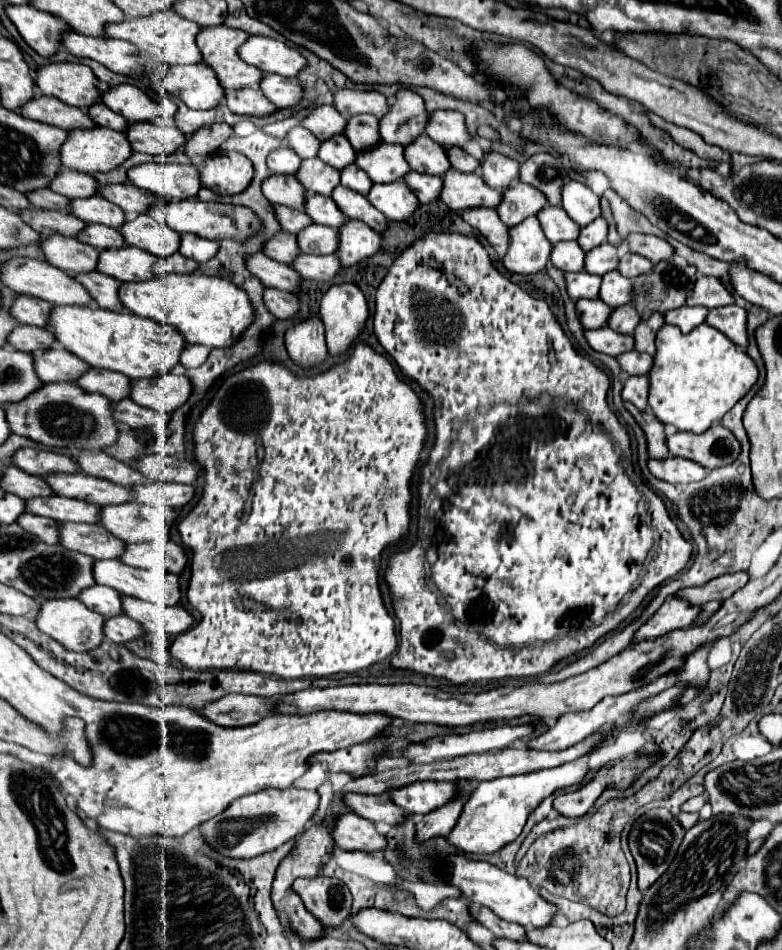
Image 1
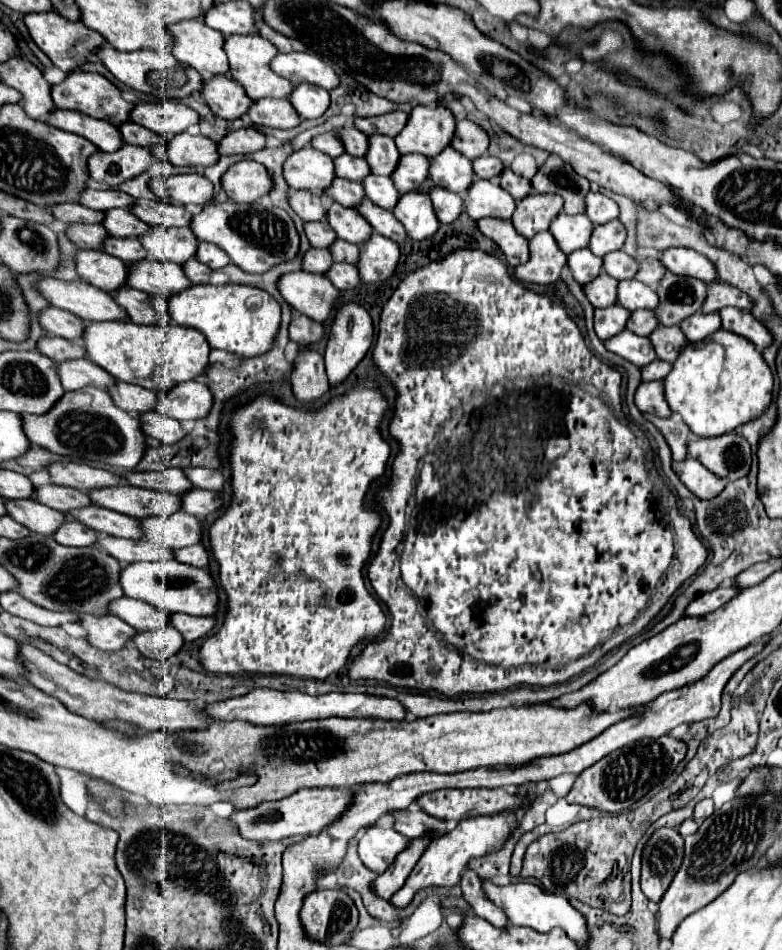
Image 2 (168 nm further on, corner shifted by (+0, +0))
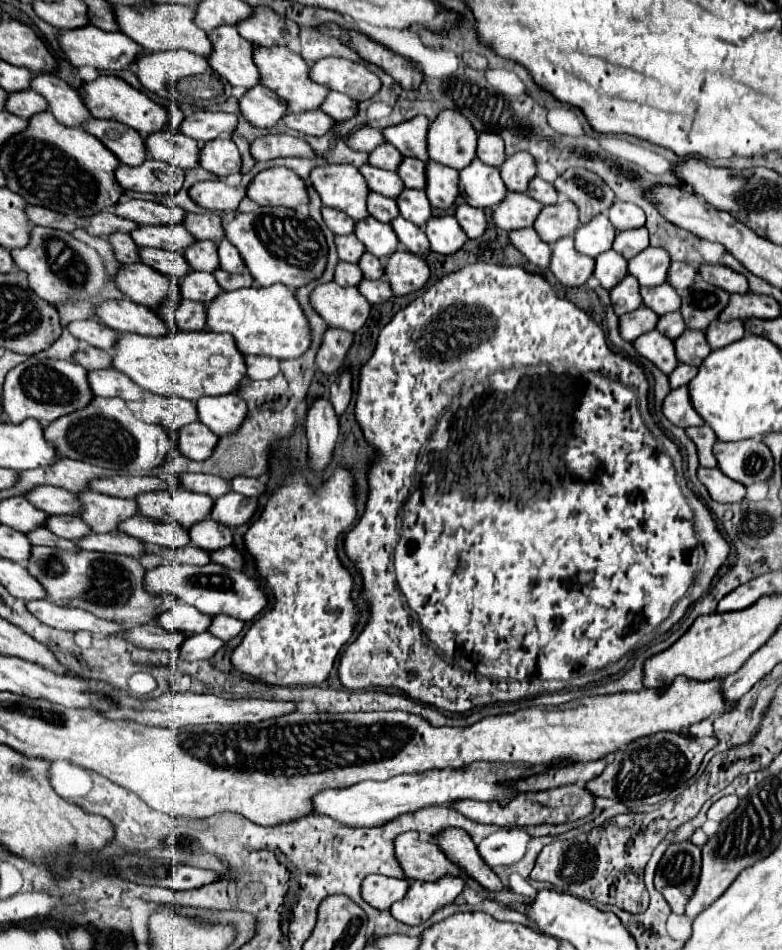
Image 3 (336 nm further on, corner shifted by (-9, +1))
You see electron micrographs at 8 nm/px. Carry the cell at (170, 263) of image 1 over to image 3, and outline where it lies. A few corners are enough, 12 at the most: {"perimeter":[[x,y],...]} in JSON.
{"perimeter":[[221,268],[213,276],[223,290],[247,288],[249,274],[229,274]]}

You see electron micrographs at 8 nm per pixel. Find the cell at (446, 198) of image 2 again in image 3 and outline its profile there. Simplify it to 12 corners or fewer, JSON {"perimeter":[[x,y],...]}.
{"perimeter":[[455,208],[455,218],[469,238],[479,238],[487,226],[481,208]]}

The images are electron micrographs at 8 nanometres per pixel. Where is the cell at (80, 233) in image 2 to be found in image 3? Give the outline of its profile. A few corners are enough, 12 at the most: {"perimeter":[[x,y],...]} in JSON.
{"perimeter":[[129,234],[107,236],[121,264],[137,262],[137,244]]}

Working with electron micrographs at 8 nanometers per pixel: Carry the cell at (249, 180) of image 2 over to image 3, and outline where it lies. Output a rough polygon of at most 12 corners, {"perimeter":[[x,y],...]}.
{"perimeter":[[283,166],[261,170],[247,196],[261,206],[307,204],[301,178]]}

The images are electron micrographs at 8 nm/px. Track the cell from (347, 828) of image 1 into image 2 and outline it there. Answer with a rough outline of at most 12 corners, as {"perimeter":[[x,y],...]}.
{"perimeter":[[394,829],[360,831],[358,855],[384,873],[408,839]]}

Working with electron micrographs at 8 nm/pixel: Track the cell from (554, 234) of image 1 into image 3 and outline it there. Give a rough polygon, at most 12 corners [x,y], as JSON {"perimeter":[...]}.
{"perimeter":[[607,214],[579,226],[577,252],[595,258],[611,248],[615,228]]}

